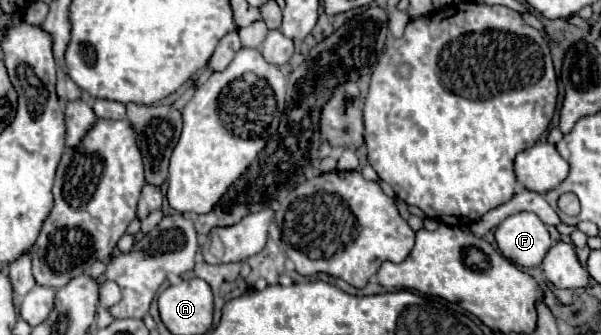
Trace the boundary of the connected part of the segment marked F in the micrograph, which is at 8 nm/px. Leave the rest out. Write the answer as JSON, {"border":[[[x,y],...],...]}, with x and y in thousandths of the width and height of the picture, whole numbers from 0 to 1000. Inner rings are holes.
{"border":[[[885,633],[845,645],[825,681],[822,710],[835,764],[859,794],[895,794],[918,728],[912,675]]]}

